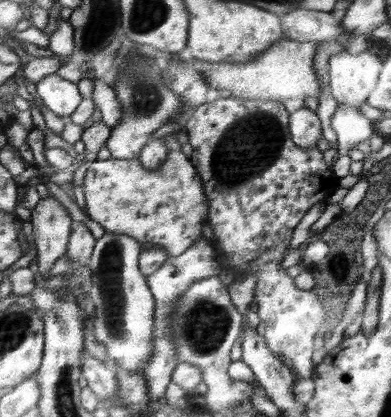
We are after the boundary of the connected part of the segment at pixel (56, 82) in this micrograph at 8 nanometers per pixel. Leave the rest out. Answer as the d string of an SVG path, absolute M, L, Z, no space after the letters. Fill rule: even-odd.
M56 72L39 81L36 90L44 106L59 117L70 117L82 98L77 85L61 79Z

